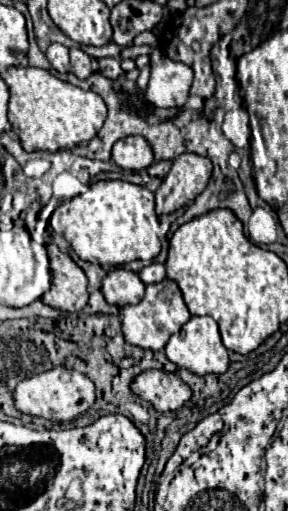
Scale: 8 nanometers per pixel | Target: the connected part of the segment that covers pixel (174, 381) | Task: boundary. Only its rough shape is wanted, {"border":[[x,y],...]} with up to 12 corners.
{"border":[[140,372],[132,392],[158,412],[178,410],[192,396],[180,376]]}

